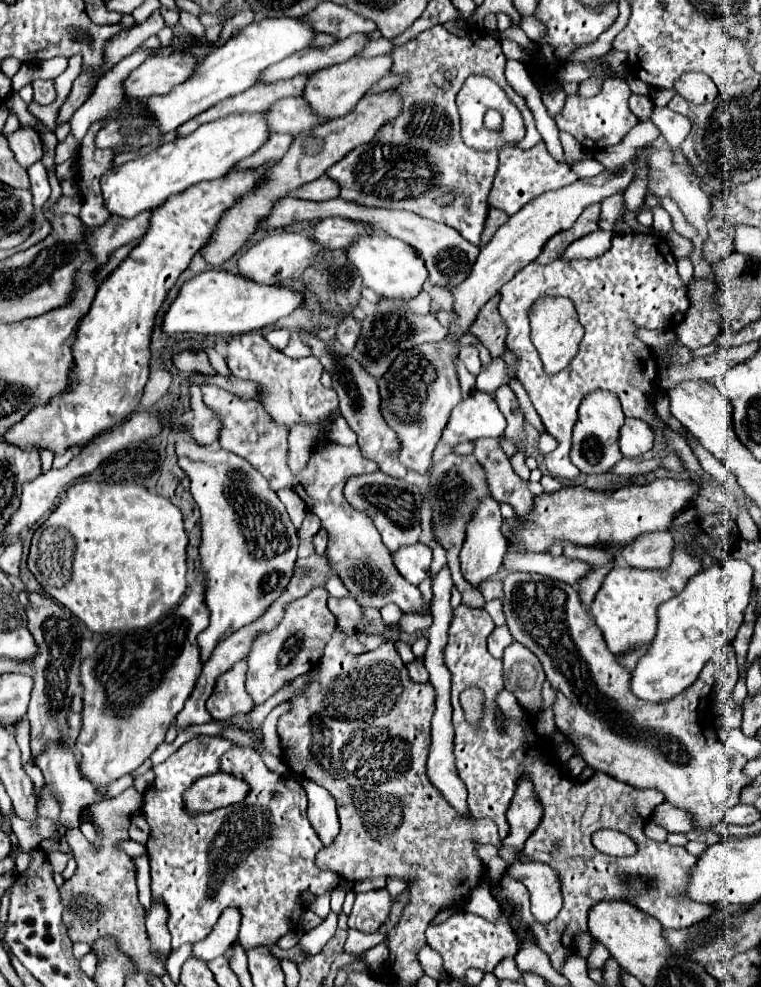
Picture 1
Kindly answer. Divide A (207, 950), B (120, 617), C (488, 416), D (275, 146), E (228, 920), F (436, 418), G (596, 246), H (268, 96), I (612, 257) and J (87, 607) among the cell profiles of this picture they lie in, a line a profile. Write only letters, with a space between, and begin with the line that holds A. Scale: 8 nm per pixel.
A E
B J
C
D
F
G
H
I

